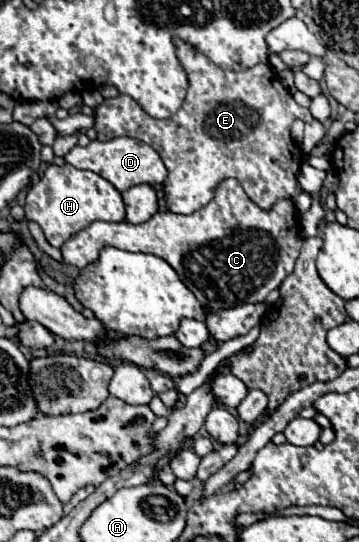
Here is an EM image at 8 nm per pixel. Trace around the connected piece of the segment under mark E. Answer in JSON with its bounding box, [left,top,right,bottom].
[96,39,312,213]

